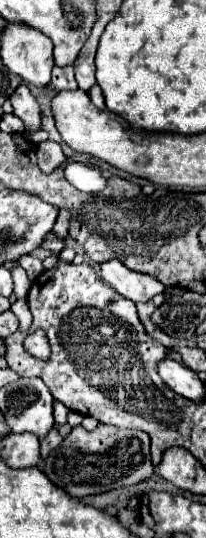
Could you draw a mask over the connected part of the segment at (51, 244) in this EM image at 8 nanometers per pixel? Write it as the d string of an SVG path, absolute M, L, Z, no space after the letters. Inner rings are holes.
M52 231L46 235L46 241L42 241L42 245L40 247L44 247L44 249L48 249L48 251L52 251L52 253L60 253L62 249L64 249L64 239L60 239L60 237L56 237Z

